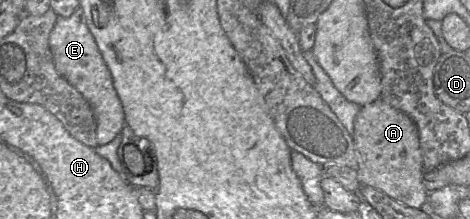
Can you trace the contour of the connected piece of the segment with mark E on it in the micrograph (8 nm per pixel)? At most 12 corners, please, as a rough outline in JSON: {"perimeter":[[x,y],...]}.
{"perimeter":[[58,16],[58,73],[93,110],[98,145],[126,124],[111,72],[81,18]]}

